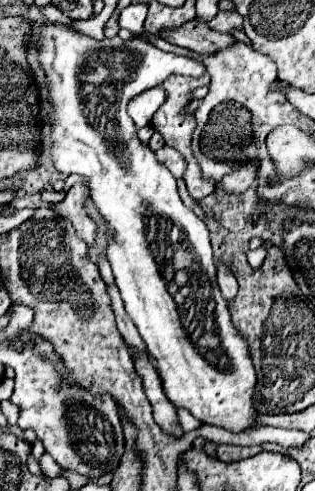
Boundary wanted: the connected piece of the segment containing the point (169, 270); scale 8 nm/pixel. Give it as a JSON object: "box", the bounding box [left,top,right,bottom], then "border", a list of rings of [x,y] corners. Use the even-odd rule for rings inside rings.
{"box":[31,22,257,434],"border":[[[31,22],[33,28],[39,28],[39,36],[35,38],[33,46],[37,48],[37,54],[39,54],[39,64],[45,72],[45,78],[47,78],[47,92],[49,92],[49,102],[51,102],[51,162],[53,166],[57,168],[57,172],[65,174],[65,176],[71,176],[71,174],[79,174],[85,178],[85,186],[89,188],[89,196],[95,204],[95,208],[99,210],[99,214],[105,218],[107,222],[107,260],[113,268],[113,276],[115,276],[115,284],[121,292],[121,298],[123,298],[123,306],[125,306],[125,312],[127,316],[133,320],[133,324],[137,326],[145,346],[147,346],[147,352],[155,358],[157,362],[157,374],[161,378],[161,384],[163,384],[163,390],[165,390],[165,396],[167,400],[175,406],[175,408],[185,408],[189,410],[197,420],[201,420],[203,424],[211,424],[211,426],[219,426],[219,428],[225,428],[233,434],[239,434],[243,430],[249,430],[249,428],[255,428],[257,426],[257,408],[255,408],[255,384],[257,384],[257,374],[255,374],[255,368],[253,368],[253,360],[251,360],[251,354],[249,354],[249,342],[247,338],[233,326],[231,322],[231,314],[229,314],[229,308],[227,308],[227,302],[217,286],[217,274],[215,274],[215,262],[213,262],[213,252],[211,252],[211,244],[209,244],[209,230],[205,226],[205,222],[193,212],[189,210],[181,198],[179,198],[179,192],[177,192],[177,184],[175,184],[175,178],[173,174],[155,158],[155,152],[149,148],[149,144],[143,144],[137,136],[137,128],[133,124],[133,120],[129,118],[127,114],[127,104],[133,96],[149,90],[149,88],[155,88],[155,86],[161,86],[163,80],[171,74],[185,74],[185,76],[201,76],[205,72],[205,66],[197,60],[191,60],[191,58],[185,58],[185,56],[177,56],[177,54],[169,54],[169,52],[163,52],[159,48],[155,48],[153,44],[145,42],[143,38],[131,38],[131,40],[123,40],[119,36],[115,38],[103,38],[103,40],[95,40],[95,38],[89,38],[89,36],[83,36],[79,34],[75,28],[71,26],[65,26],[65,24],[57,24],[57,22]]]}

